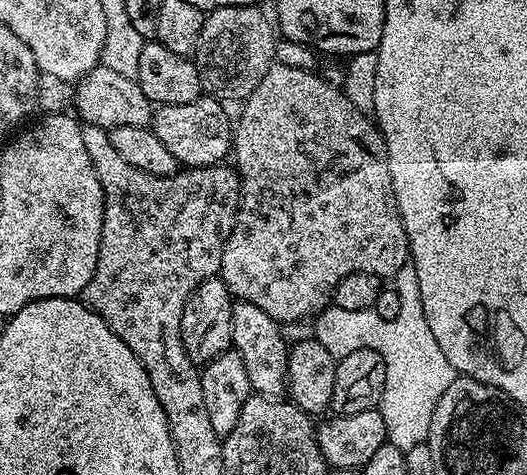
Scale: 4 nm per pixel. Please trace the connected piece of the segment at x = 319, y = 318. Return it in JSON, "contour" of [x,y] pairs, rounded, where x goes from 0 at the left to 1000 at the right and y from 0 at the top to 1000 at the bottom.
{"contour":[[[772,549],[746,581],[746,602],[759,617],[759,667],[729,676],[706,651],[698,655],[662,655],[624,644],[603,657],[594,674],[594,712],[622,735],[622,743],[639,749],[645,735],[670,735],[698,726],[721,743],[729,760],[729,827],[721,863],[732,897],[732,922],[767,954],[789,933],[810,931],[816,922],[816,874],[827,861],[843,819],[858,811],[865,783],[858,760],[843,752],[812,676],[805,667],[805,642],[797,634],[797,592],[789,592],[789,566],[784,552]]]}

